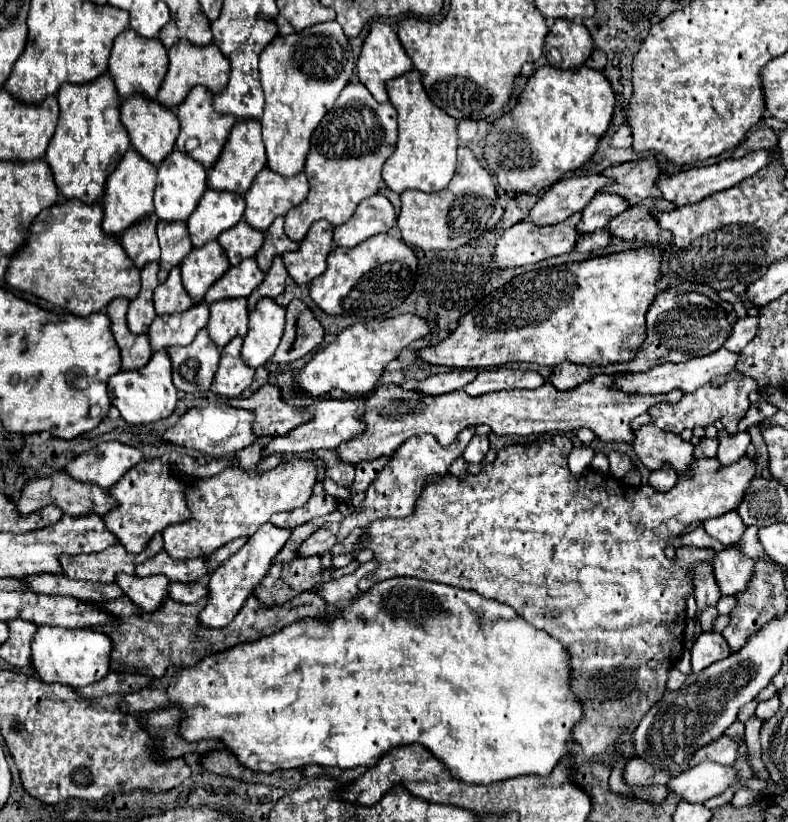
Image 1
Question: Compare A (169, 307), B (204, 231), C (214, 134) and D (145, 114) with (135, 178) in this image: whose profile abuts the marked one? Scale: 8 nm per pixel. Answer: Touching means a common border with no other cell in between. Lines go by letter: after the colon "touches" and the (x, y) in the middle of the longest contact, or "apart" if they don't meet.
A: apart
B: apart
C: apart
D: touches (143, 156)

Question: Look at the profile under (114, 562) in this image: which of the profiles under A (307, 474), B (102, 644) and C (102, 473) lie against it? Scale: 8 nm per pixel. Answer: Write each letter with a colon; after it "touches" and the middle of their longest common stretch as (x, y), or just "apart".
A: touches (162, 540)
B: apart
C: apart

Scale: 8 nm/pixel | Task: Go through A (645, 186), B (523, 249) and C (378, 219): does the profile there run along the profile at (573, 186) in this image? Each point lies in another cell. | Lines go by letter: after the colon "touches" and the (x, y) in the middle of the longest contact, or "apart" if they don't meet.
A: touches (606, 177)
B: touches (551, 224)
C: apart

